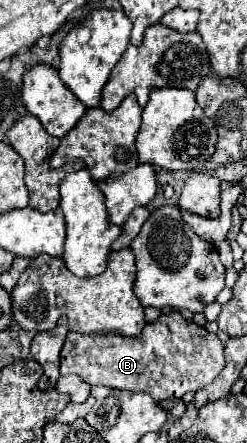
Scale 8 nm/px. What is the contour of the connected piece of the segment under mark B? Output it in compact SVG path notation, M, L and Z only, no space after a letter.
M177 311L171 315L161 315L157 321L147 323L139 337L123 337L123 335L83 335L83 333L67 333L63 351L61 351L61 375L79 375L89 385L107 385L113 389L133 391L133 393L149 393L155 401L163 399L181 399L187 391L197 391L209 385L225 367L223 359L223 343L215 333L209 333L205 327L199 327L193 321L185 321Z

